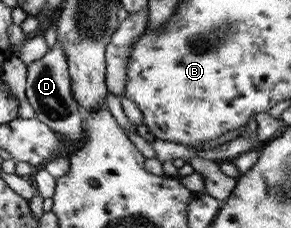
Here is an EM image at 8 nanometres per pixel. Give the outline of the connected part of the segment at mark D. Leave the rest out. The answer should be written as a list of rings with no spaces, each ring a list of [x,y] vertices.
[[[55,42],[38,60],[26,65],[25,95],[33,108],[33,117],[55,131],[63,142],[79,142],[83,138],[83,113],[71,96],[67,61],[61,43]]]

